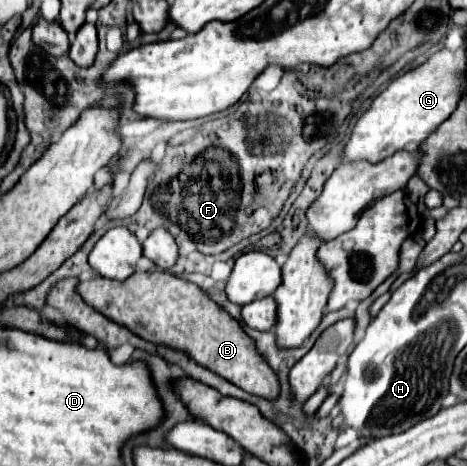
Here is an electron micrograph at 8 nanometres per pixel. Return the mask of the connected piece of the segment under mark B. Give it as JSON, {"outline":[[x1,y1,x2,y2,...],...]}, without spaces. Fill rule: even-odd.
{"outline":[[136,271,128,281,112,281,98,277,78,285,80,295,88,305,106,315,108,319,128,327,142,339,164,343,190,353,200,365,232,381,240,389,262,399,276,399,280,395,278,375,256,347,256,341,244,333,240,323,220,309,212,299,194,283,176,277,168,271,140,273]]}

